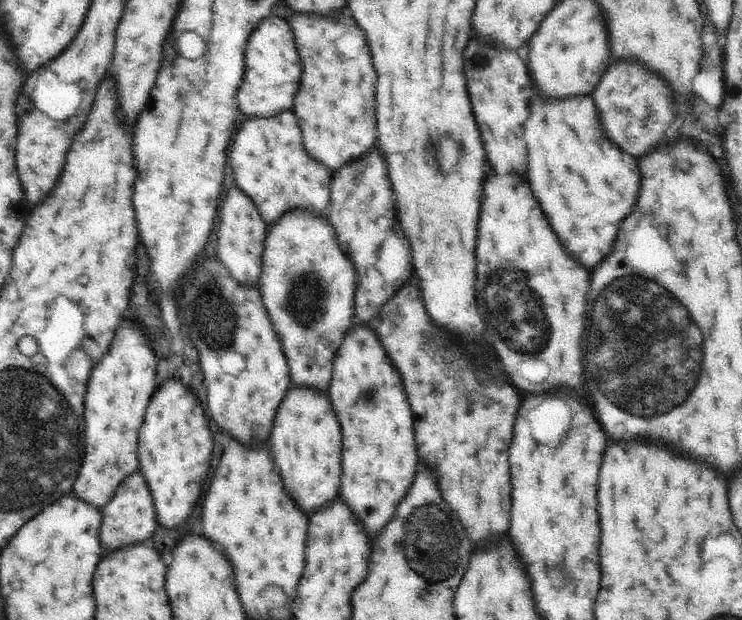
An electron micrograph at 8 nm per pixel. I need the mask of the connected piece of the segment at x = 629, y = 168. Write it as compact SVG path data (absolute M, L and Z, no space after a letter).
M536 94L532 98L530 116L524 124L524 140L528 144L528 182L566 252L572 254L588 270L592 270L610 252L620 230L620 222L636 204L642 180L638 160L626 152L620 152L620 148L616 148L616 144L604 136L598 118L600 114L596 112L592 94L576 98L572 96L566 100L544 100L540 94Z

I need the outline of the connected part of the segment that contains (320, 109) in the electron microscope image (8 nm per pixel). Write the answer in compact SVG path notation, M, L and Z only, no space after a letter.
M342 12L332 16L292 14L288 24L298 38L298 52L302 52L302 80L294 112L302 128L304 148L314 160L338 170L342 164L368 154L376 142L376 72L364 30Z

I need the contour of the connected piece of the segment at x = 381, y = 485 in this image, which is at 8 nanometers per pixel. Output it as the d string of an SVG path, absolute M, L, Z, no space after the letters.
M356 324L348 330L334 358L330 396L344 434L340 498L362 516L366 532L376 534L392 520L420 460L414 440L414 418L400 372L388 360L378 334L370 326Z

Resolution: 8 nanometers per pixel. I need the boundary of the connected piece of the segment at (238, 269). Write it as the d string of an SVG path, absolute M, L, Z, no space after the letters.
M230 188L228 196L220 204L220 222L218 222L218 258L228 266L230 274L248 286L256 286L260 278L262 266L262 251L267 235L266 224L257 206L252 206L252 200L238 192L238 188Z

